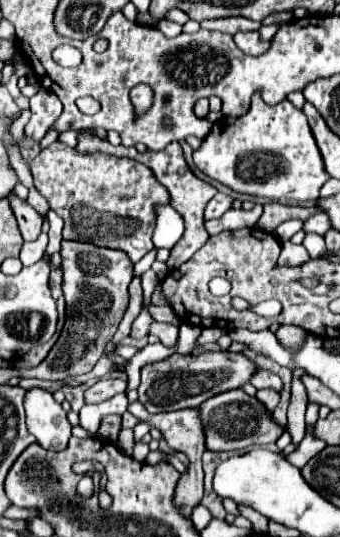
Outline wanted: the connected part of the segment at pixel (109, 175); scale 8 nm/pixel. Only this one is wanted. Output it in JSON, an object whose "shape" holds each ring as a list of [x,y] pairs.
{"shape":[[[51,143],[31,161],[31,173],[35,189],[65,221],[63,239],[121,249],[133,263],[153,249],[155,207],[167,205],[169,193],[153,179],[153,173],[145,165],[105,153],[79,155],[63,143]]]}

